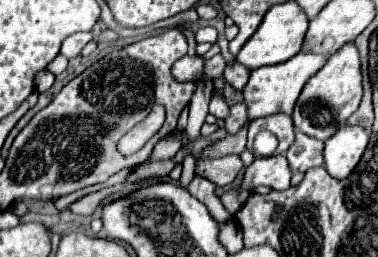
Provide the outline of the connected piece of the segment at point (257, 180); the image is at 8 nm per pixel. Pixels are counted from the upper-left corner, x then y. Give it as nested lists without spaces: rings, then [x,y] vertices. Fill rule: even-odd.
[[[267,156],[269,160],[255,158],[255,162],[245,170],[241,188],[253,192],[257,186],[271,186],[273,190],[287,190],[291,180],[291,170],[285,156]]]

